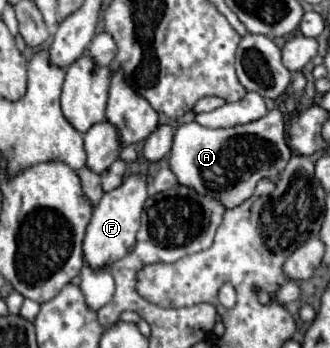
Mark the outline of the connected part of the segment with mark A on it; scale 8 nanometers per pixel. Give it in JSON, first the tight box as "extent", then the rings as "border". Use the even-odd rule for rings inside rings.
{"extent":[169,109,291,209],"border":[[[271,109],[259,121],[231,129],[207,129],[195,121],[179,125],[169,155],[169,167],[181,185],[191,185],[199,193],[211,193],[231,209],[251,197],[259,179],[267,177],[277,181],[289,159],[291,149],[285,139],[285,117],[281,111]]]}

